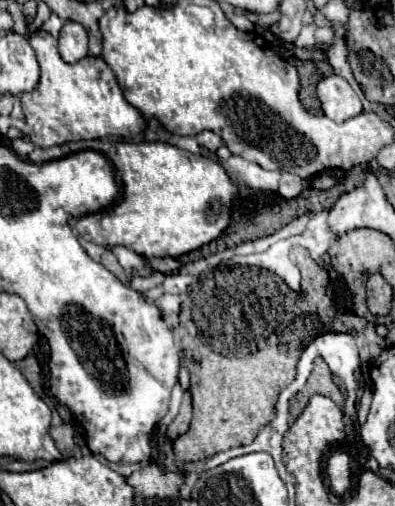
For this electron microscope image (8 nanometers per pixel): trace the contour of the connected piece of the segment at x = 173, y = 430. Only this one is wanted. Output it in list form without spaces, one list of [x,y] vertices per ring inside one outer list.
[[[186,391],[178,417],[166,427],[166,433],[164,433],[166,439],[168,439],[168,441],[174,441],[174,439],[180,437],[182,433],[186,433],[188,427],[190,427],[190,419],[192,419],[192,397],[190,397],[190,391]]]

